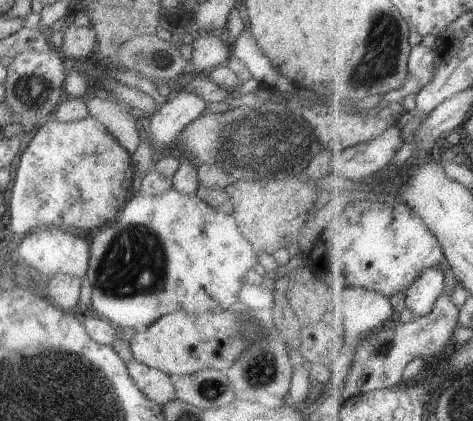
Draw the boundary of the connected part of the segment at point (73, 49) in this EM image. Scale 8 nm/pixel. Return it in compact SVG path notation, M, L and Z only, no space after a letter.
M71 25L63 29L63 43L59 52L69 63L79 64L83 59L91 56L95 51L97 35L89 27Z

